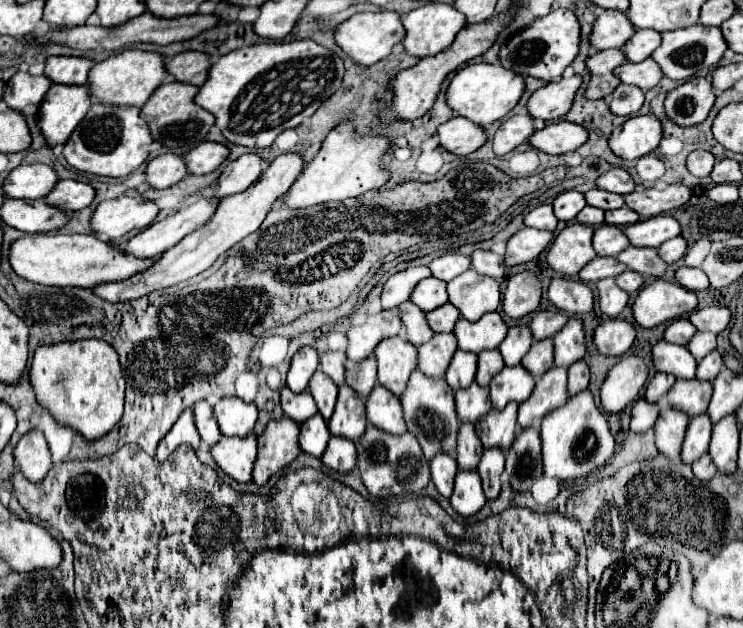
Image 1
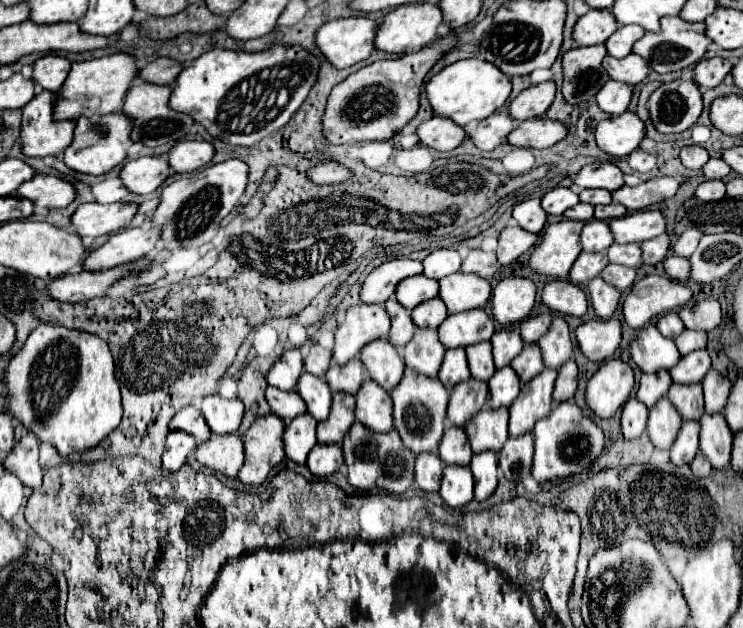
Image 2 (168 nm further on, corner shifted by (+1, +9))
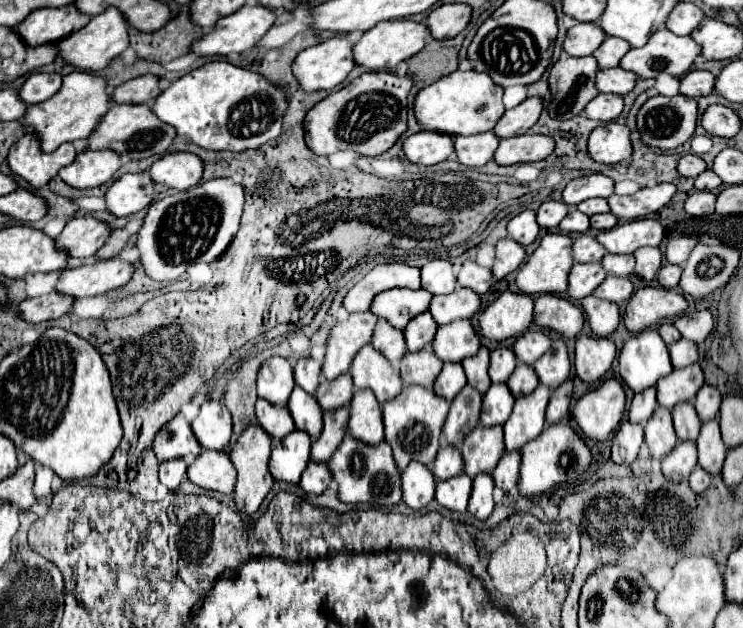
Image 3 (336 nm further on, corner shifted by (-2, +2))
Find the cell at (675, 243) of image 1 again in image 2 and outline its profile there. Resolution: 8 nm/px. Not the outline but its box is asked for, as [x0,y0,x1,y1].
[641,234,671,264]

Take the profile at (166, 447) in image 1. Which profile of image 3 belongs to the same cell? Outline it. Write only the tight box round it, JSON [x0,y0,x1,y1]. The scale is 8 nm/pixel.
[160,461,186,491]

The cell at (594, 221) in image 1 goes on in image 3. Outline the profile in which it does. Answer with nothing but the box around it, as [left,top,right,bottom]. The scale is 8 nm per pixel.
[558,209,590,235]

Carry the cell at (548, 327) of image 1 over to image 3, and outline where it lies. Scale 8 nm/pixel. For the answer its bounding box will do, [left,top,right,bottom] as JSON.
[512,331,550,365]

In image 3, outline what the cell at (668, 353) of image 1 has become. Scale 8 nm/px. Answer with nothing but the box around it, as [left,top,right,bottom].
[618,329,672,393]

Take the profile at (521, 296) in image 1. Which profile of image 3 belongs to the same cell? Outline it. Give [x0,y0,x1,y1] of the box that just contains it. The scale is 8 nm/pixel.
[478,291,534,341]

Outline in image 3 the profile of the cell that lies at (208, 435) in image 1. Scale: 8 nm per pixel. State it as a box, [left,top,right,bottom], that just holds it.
[152,413,200,463]

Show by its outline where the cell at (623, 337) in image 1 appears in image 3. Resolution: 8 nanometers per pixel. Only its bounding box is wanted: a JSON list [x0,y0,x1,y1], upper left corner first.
[574,337,616,383]

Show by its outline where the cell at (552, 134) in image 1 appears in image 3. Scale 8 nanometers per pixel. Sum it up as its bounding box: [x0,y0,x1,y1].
[494,133,554,165]

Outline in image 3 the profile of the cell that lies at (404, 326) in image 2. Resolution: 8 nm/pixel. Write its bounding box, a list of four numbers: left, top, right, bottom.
[370,319,406,367]

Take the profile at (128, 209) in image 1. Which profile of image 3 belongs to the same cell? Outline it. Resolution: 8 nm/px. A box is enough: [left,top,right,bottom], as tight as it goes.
[56,217,110,257]

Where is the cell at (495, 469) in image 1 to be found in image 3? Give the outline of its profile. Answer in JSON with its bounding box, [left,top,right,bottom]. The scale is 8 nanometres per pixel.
[468,475,494,521]

